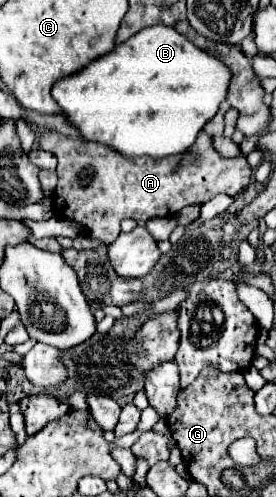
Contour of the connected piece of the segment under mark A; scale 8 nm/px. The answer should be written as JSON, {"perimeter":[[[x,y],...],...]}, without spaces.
{"perimeter":[[[45,131],[39,137],[39,147],[45,151],[51,151],[57,157],[57,189],[55,189],[55,215],[69,219],[77,225],[81,225],[85,229],[85,235],[89,239],[97,239],[101,241],[103,247],[107,247],[109,243],[113,243],[119,235],[119,223],[125,217],[131,217],[135,221],[149,221],[155,217],[173,217],[177,215],[183,207],[197,203],[203,205],[207,201],[211,201],[215,195],[225,193],[235,197],[237,193],[245,191],[249,185],[249,177],[251,177],[251,165],[247,163],[245,155],[237,155],[233,159],[221,159],[215,151],[213,151],[213,140],[207,133],[201,133],[197,137],[197,141],[193,147],[184,154],[195,154],[199,157],[197,163],[183,167],[181,159],[186,155],[175,155],[165,157],[165,159],[153,159],[153,157],[119,157],[119,153],[115,153],[115,149],[107,149],[107,145],[95,145],[93,141],[77,141],[77,139],[69,139],[59,135],[57,131]]]}

